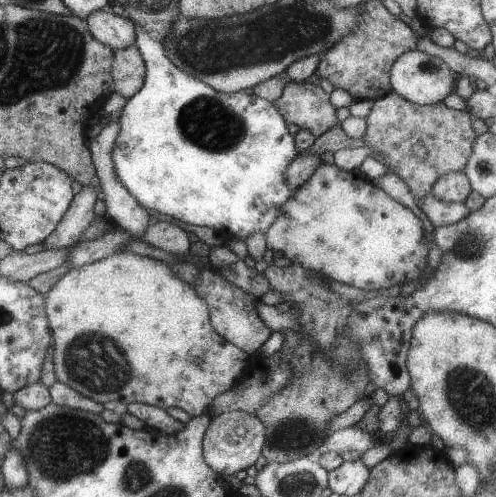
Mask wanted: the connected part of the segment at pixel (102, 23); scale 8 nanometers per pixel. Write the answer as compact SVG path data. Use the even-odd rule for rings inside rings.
M108 8L99 9L88 14L85 18L93 38L99 42L105 42L107 46L113 46L114 49L134 44L137 35L136 24L129 19L126 9L122 11L120 16L111 13Z

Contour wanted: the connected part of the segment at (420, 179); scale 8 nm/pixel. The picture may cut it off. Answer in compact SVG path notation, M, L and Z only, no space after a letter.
M393 90L374 99L366 124L363 146L383 156L389 172L405 182L414 201L429 194L431 187L445 173L463 171L477 138L471 114L448 108L442 102L417 106Z

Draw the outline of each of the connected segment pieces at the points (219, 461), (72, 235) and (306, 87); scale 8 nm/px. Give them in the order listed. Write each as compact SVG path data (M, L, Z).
M228 411L217 417L210 417L205 430L204 462L224 478L253 465L267 440L264 438L264 424L254 415L242 411Z
M82 186L79 194L72 198L64 218L61 218L60 224L56 226L52 234L42 243L45 249L57 250L58 248L67 248L79 241L81 232L89 226L92 221L93 204L99 197L91 186Z
M290 81L272 103L286 123L309 130L315 139L327 134L329 128L339 126L336 108L329 104L329 94L318 83Z

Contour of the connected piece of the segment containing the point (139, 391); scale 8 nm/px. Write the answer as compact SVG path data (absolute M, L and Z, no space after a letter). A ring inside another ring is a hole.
M121 250L113 253L101 260L84 264L79 268L69 269L53 286L43 295L47 308L48 327L51 328L51 338L53 346L53 365L56 381L69 386L83 397L89 398L98 404L103 405L108 401L120 401L126 406L130 403L144 403L159 409L174 407L184 411L190 418L207 413L208 406L217 394L230 389L237 376L243 373L245 367L244 352L238 350L232 343L226 342L208 320L208 308L204 304L204 299L195 291L195 288L187 286L185 282L177 280L171 270L167 268L169 264L163 261L133 254L129 251Z

